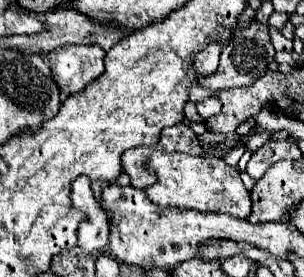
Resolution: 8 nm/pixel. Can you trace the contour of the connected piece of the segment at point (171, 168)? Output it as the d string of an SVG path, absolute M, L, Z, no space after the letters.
M156 150L144 164L148 172L156 174L156 182L144 188L144 194L160 204L174 208L192 208L200 212L226 212L236 218L248 218L252 210L250 192L240 180L240 172L234 166L228 166L222 158L214 156L190 156L190 154L168 154Z

